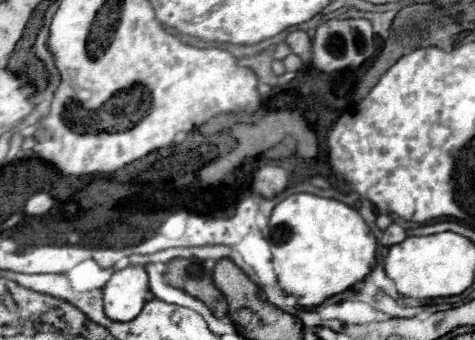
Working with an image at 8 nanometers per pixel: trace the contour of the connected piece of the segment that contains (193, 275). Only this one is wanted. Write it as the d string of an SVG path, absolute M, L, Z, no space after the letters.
M174 258L172 262L168 262L164 278L170 286L180 288L180 290L188 292L190 296L202 300L214 312L216 318L226 316L228 302L224 300L224 294L214 286L212 274L206 272L206 268L202 266L200 260Z

